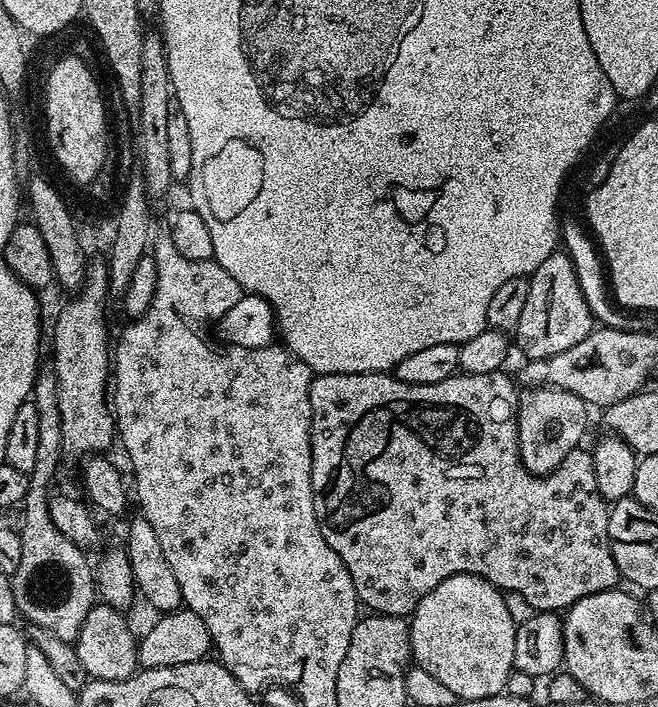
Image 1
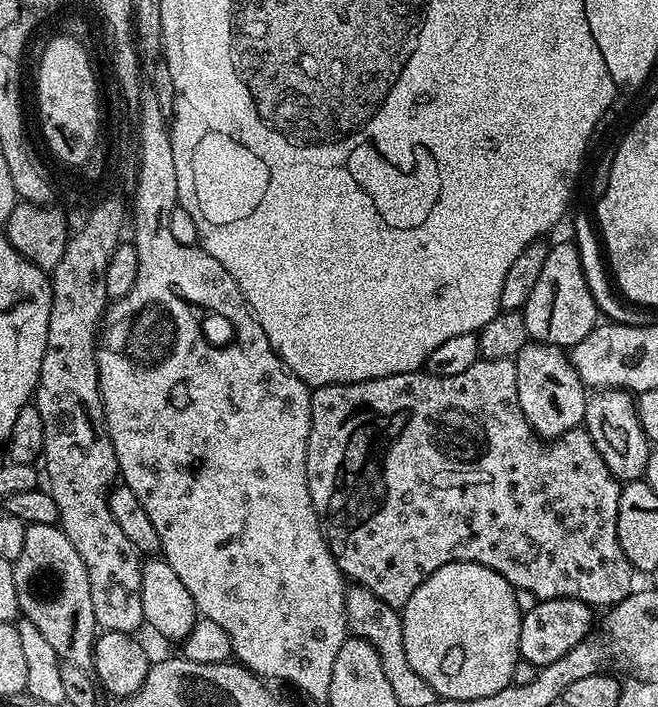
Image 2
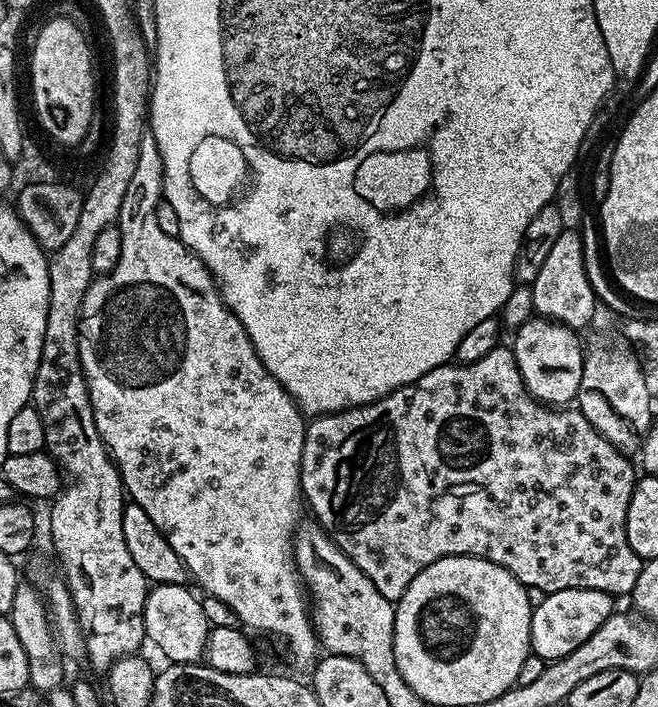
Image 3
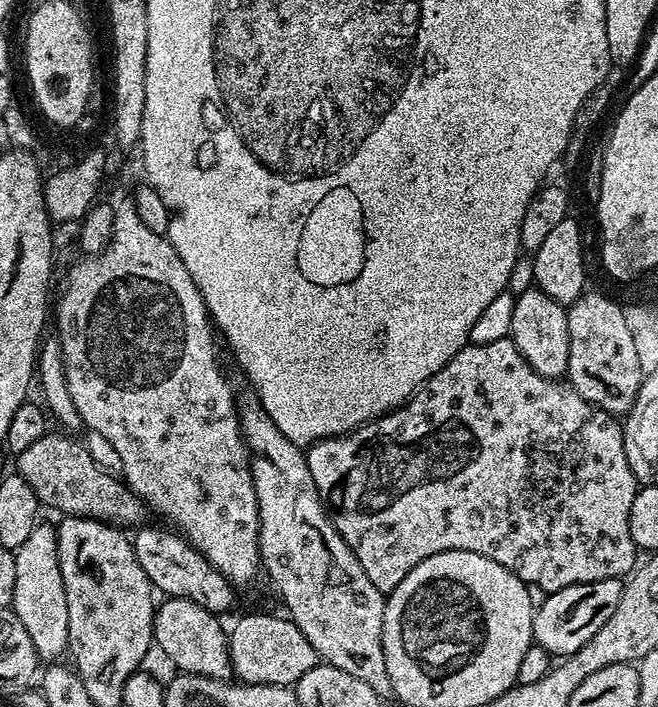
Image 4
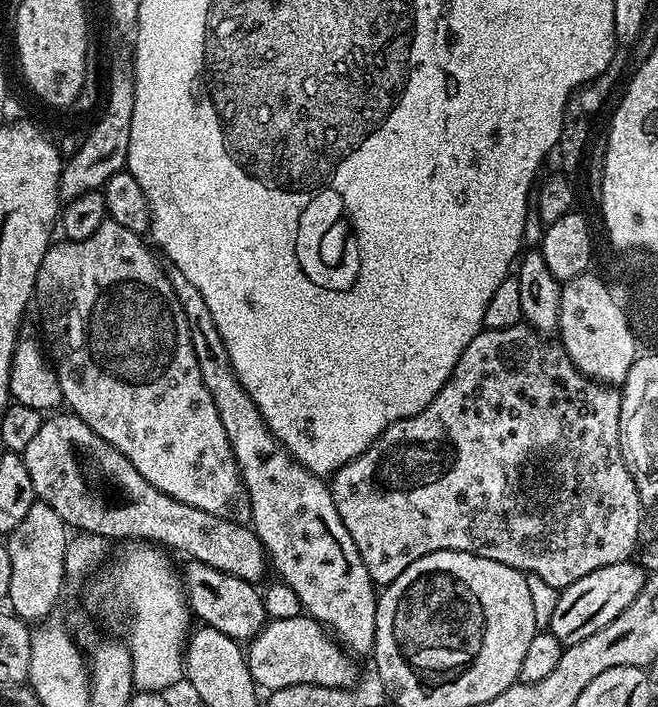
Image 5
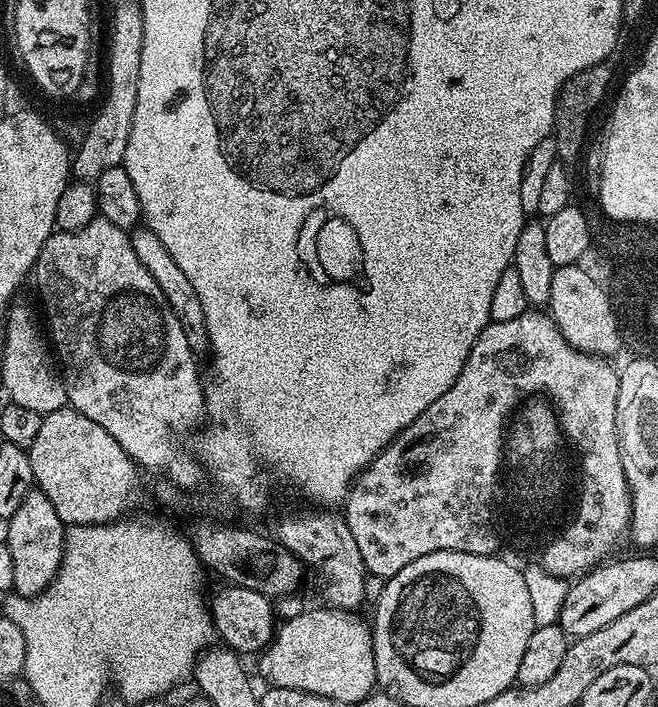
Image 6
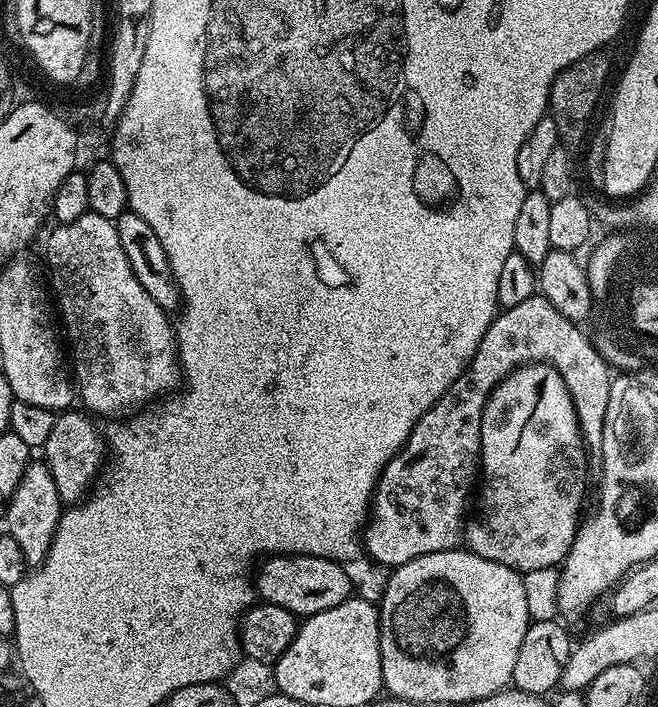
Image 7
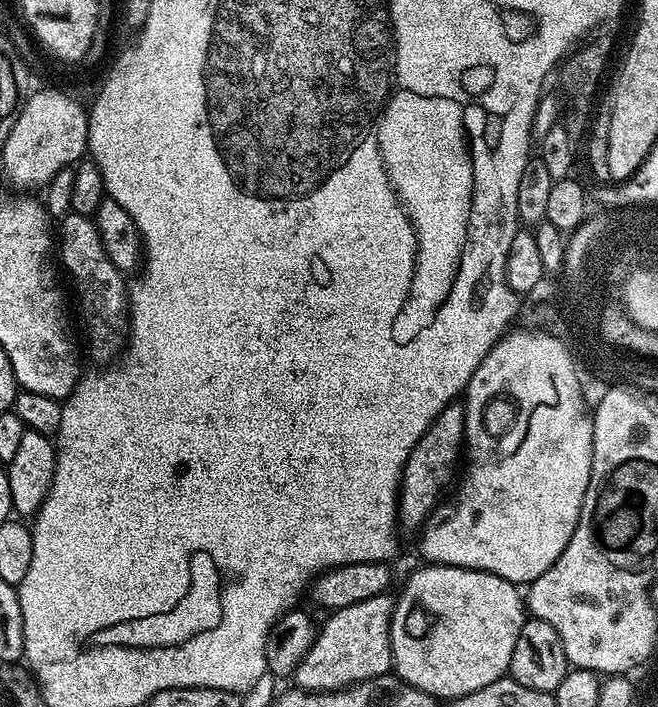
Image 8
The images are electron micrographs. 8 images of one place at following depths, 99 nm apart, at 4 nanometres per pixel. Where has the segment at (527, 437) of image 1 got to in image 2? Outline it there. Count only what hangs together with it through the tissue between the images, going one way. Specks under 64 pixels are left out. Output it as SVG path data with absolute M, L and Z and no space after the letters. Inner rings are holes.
M528 342L514 359L519 406L537 436L547 440L556 439L583 423L588 390L563 349L552 344Z

